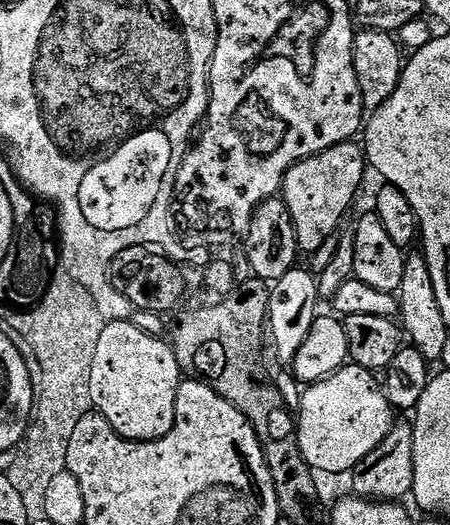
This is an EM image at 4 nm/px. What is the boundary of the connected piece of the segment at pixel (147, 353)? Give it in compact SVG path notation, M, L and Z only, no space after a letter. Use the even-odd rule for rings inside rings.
M114 320L100 334L100 342L96 342L96 354L92 358L92 374L90 375L91 402L97 415L102 416L126 440L159 440L172 430L176 414L176 390L184 379L182 367L173 347L163 337L144 334L130 320Z

